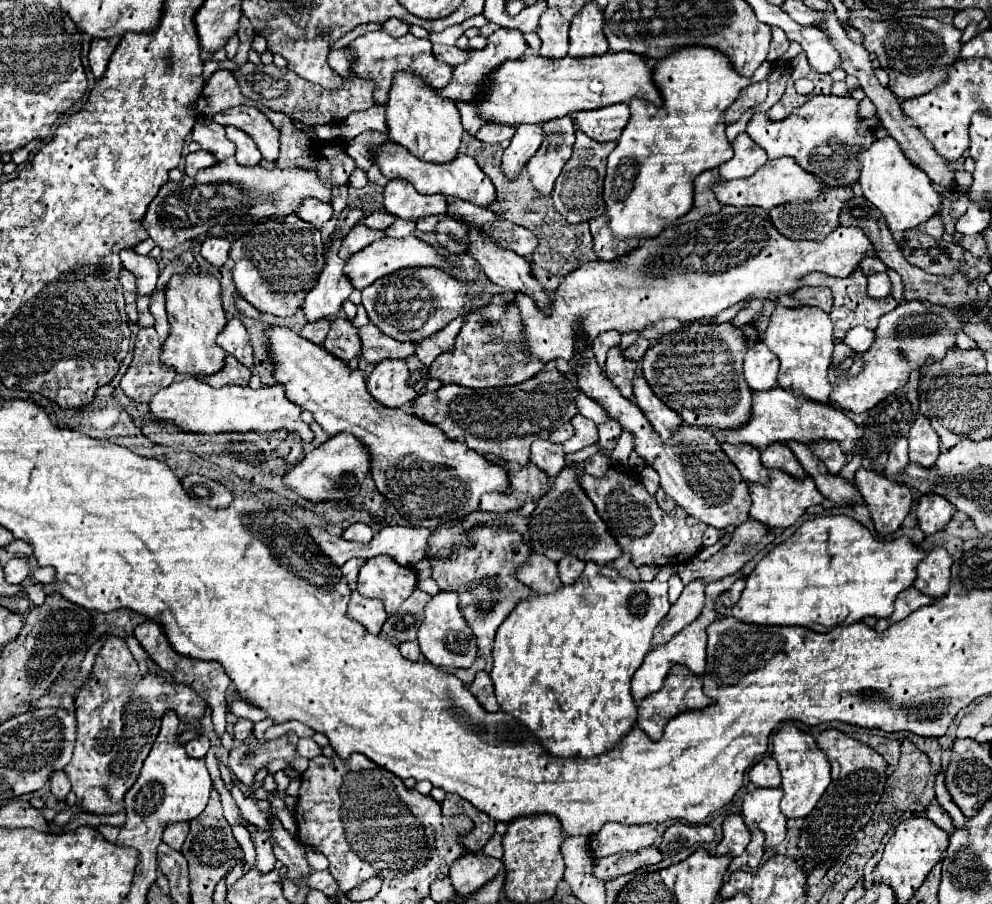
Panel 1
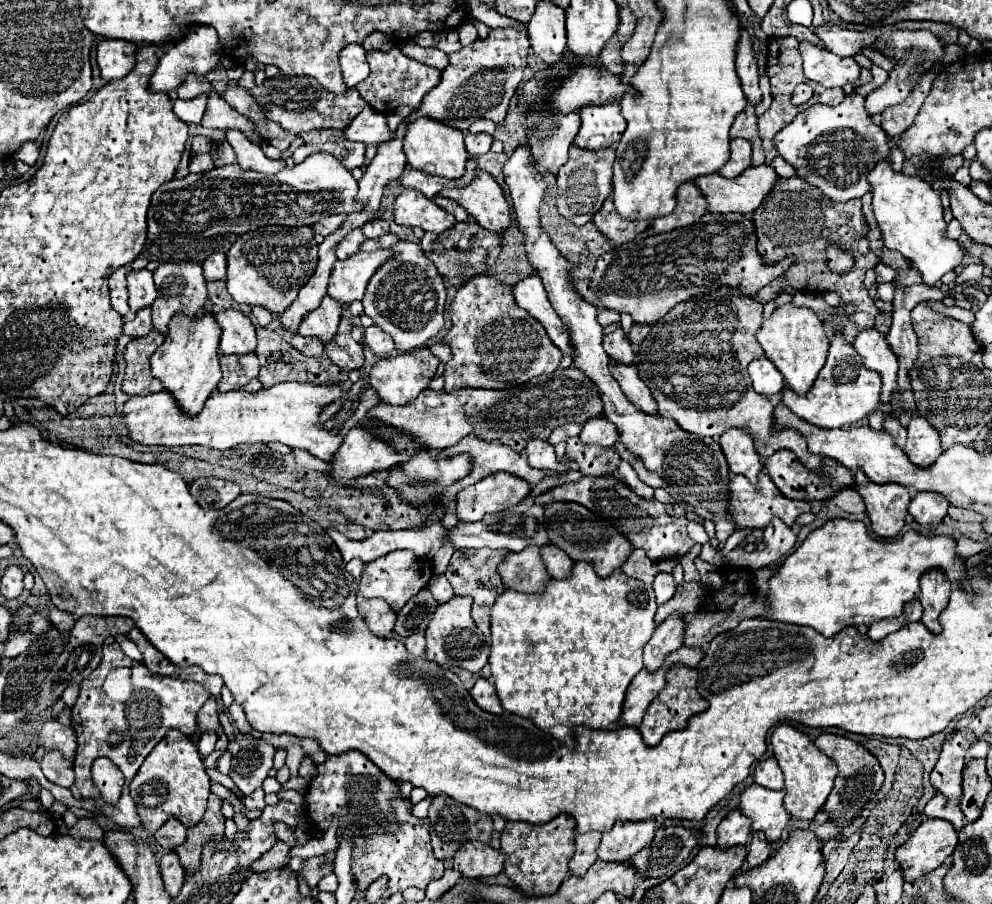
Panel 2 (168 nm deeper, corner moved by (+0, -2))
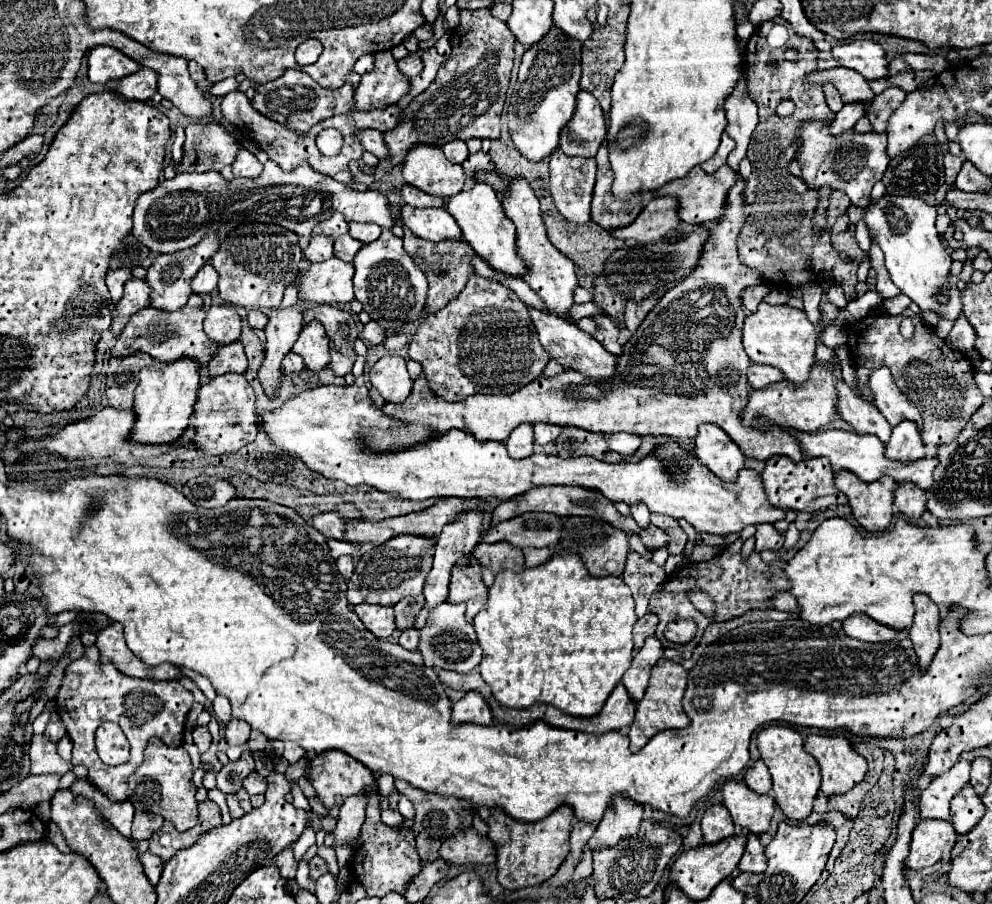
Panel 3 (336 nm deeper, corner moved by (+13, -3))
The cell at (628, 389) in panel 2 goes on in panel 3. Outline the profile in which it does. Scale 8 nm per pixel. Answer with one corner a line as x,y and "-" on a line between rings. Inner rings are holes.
529,307
529,309
531,309
531,319
533,319
533,323
537,327
537,333
539,333
541,345
563,367
573,369
573,371
581,371
583,375
589,375
593,379
601,379
601,377
613,375
613,367
617,367
615,365
615,357
609,351
605,351
589,333
581,331
575,323
571,323
567,319
561,319
557,315
549,315
549,313
541,313
541,311
533,309
533,307

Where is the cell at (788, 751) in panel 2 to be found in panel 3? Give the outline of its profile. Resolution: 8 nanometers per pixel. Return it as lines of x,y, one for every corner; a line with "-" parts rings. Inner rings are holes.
769,725
757,733
757,747
763,763
773,777
773,797
783,813
793,821
803,821
813,811
813,799
821,787
821,773
817,761
803,749
803,737
783,725

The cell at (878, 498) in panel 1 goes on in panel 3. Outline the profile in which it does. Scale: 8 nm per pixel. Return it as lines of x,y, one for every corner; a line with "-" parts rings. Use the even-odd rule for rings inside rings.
851,471
835,473
835,485
849,497
855,519
867,531
885,531
893,517
893,491
897,483
889,477
865,483

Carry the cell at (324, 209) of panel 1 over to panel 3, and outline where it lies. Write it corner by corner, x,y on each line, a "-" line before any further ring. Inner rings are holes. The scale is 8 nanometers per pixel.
333,215
327,221
317,223
317,227
313,227
313,235
329,235
329,237
337,237
339,233
347,233
349,231
349,223
343,219
343,215

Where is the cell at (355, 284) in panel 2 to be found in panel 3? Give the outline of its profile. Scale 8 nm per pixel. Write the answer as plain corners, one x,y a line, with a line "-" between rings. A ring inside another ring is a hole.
337,257
323,263
311,263
293,283
299,287
299,299
309,303
349,303
353,301
353,265

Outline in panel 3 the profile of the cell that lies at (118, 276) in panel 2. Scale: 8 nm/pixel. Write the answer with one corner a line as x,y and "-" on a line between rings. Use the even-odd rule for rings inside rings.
115,269
107,273
107,287
111,293
111,301
117,303
123,297
123,285
131,279
131,269

